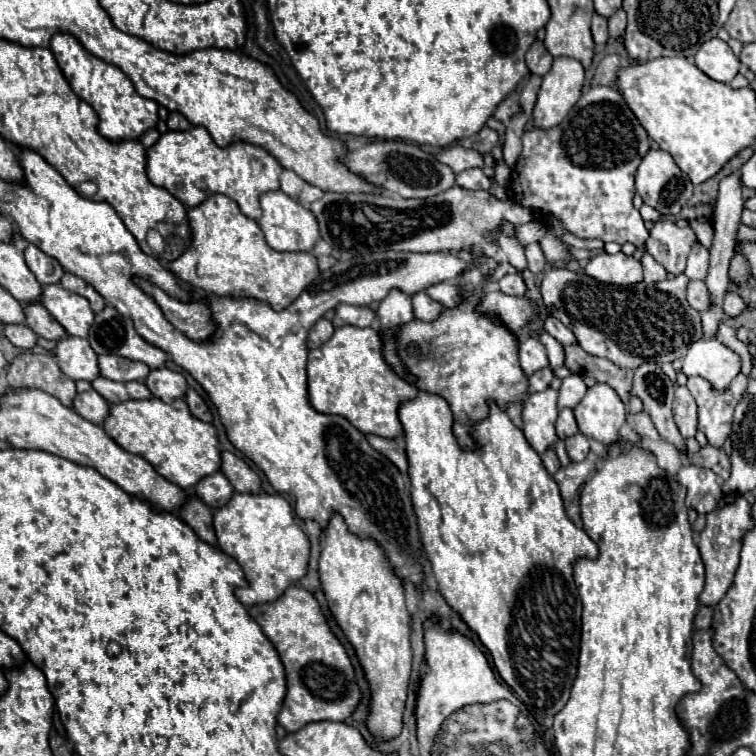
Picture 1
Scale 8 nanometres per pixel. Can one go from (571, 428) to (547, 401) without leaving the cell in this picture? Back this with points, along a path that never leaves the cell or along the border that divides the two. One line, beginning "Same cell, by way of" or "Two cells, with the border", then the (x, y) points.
Two cells, with the border (558, 439), (555, 430), (555, 424), (560, 409)

